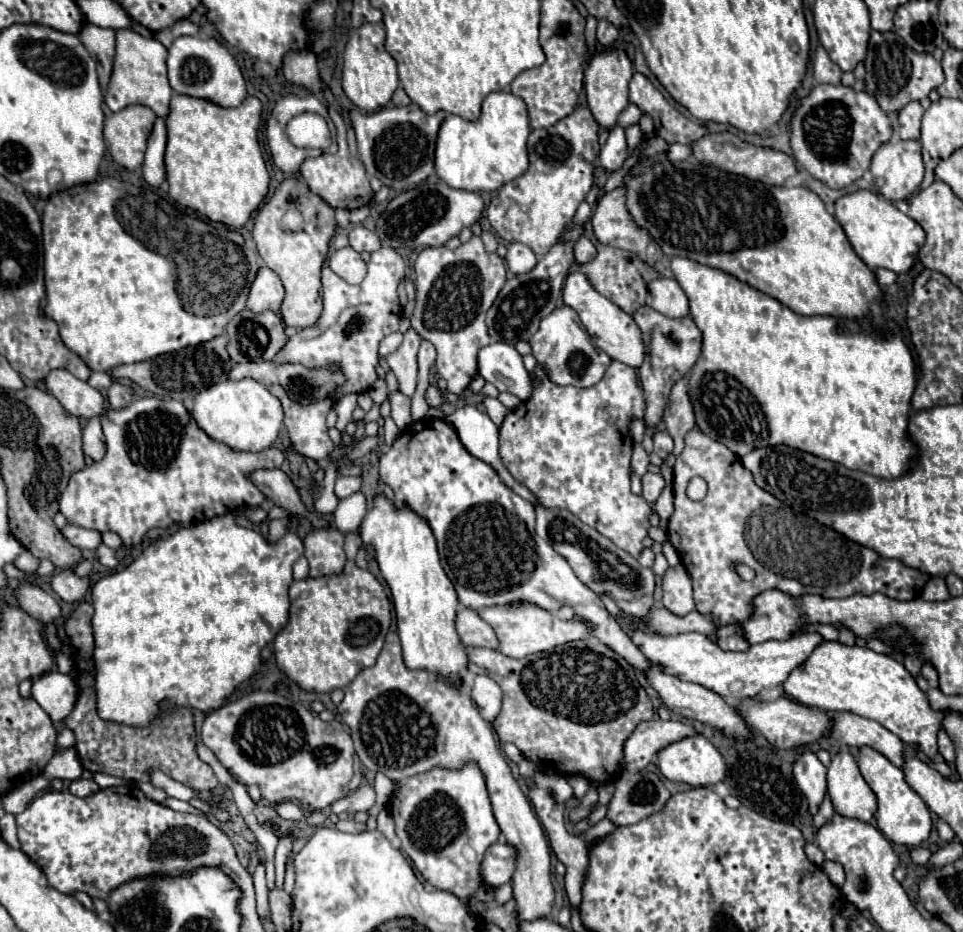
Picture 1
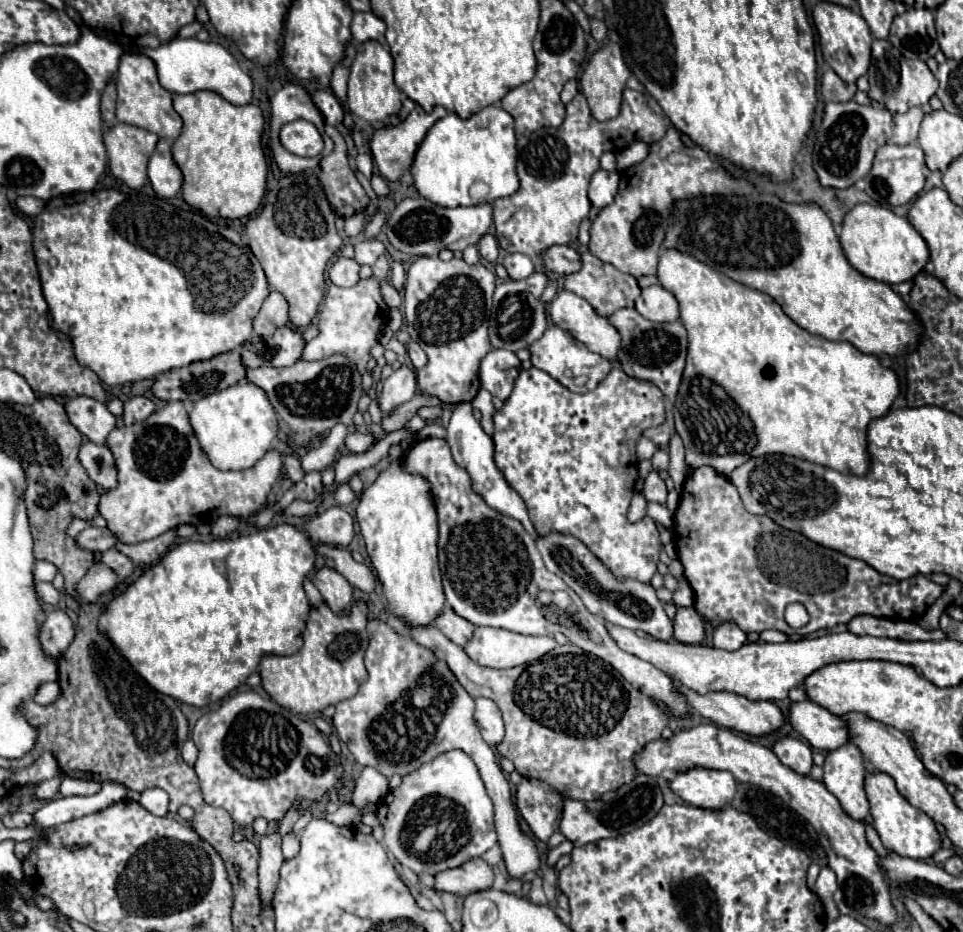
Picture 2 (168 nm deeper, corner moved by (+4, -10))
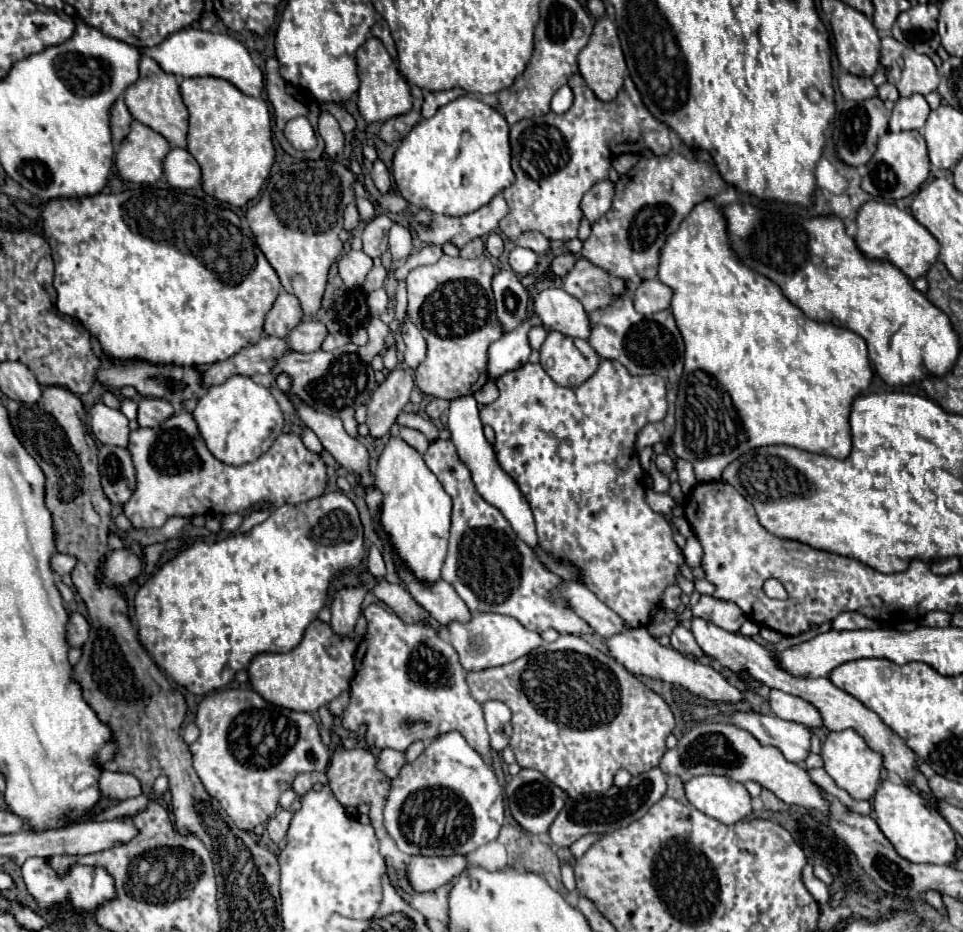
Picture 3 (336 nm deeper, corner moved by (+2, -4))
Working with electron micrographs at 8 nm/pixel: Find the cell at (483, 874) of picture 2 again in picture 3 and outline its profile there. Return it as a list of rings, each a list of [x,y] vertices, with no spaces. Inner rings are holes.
[[[463,855],[451,857],[411,857],[407,865],[409,881],[415,891],[435,891],[447,885],[453,877],[461,875],[469,867]]]

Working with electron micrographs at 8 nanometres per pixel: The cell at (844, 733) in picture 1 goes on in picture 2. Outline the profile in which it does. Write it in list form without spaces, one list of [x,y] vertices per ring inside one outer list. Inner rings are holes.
[[[813,701],[791,703],[787,719],[791,727],[799,731],[799,735],[805,737],[815,749],[833,751],[849,741],[847,727],[839,723],[839,717],[831,715],[825,707]]]

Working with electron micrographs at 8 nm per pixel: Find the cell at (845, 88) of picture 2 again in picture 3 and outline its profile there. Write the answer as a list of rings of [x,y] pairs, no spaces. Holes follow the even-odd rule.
[[[843,71],[837,81],[839,81],[839,91],[845,99],[861,101],[861,99],[869,99],[877,95],[877,87],[871,83],[871,79],[863,79]]]

